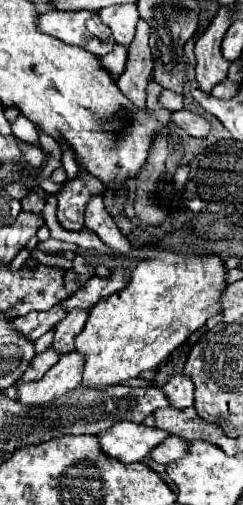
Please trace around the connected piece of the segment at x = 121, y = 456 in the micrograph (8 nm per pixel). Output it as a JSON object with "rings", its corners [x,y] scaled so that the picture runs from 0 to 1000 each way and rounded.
{"rings":[[[486,836],[453,851],[403,859],[420,891],[494,915],[593,915],[593,907],[675,875],[700,855],[617,848],[560,836]]]}

